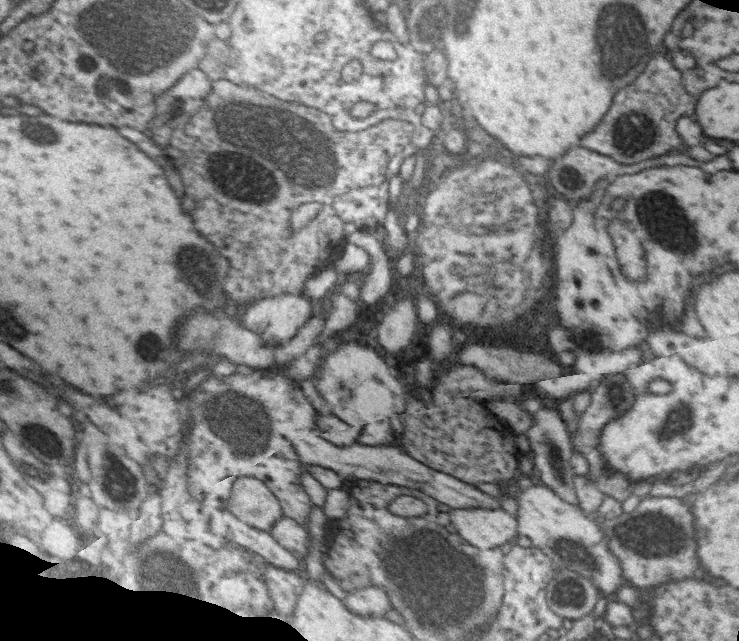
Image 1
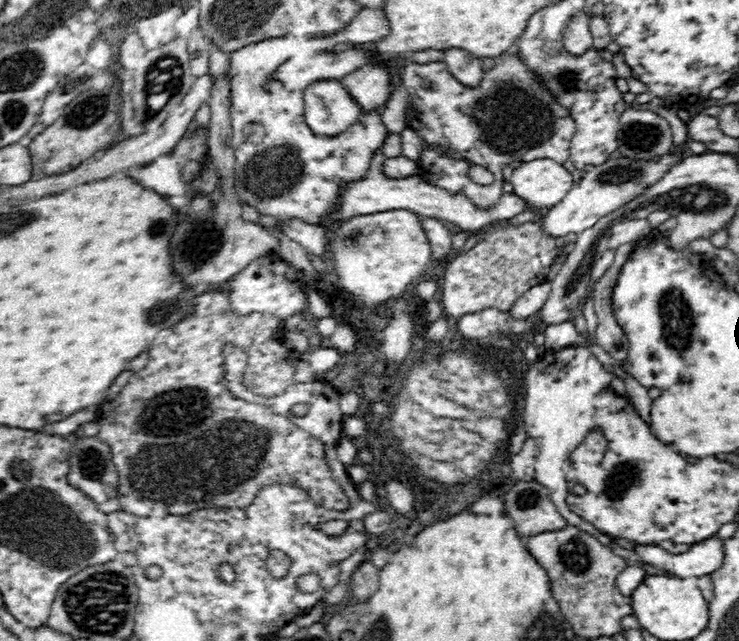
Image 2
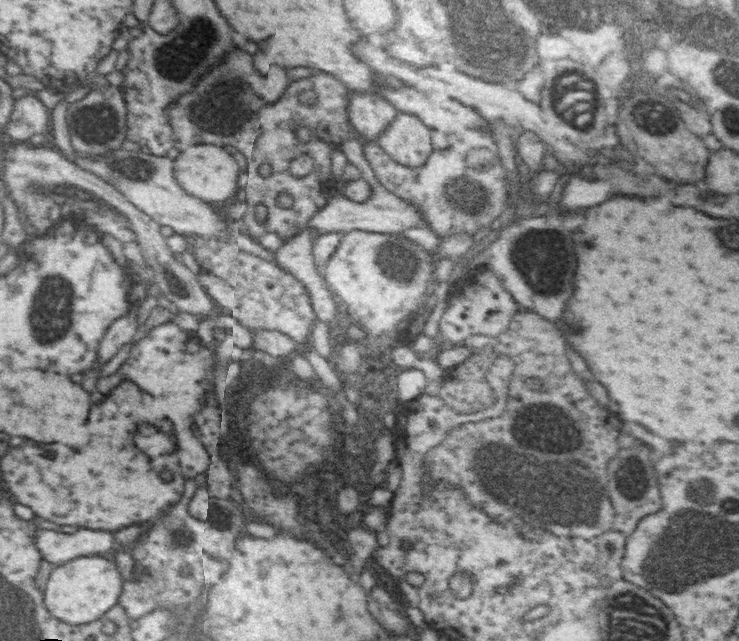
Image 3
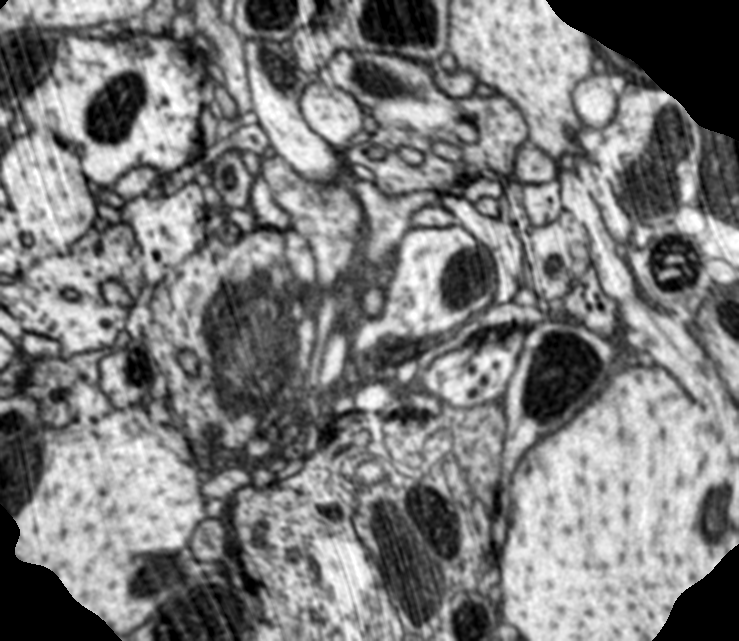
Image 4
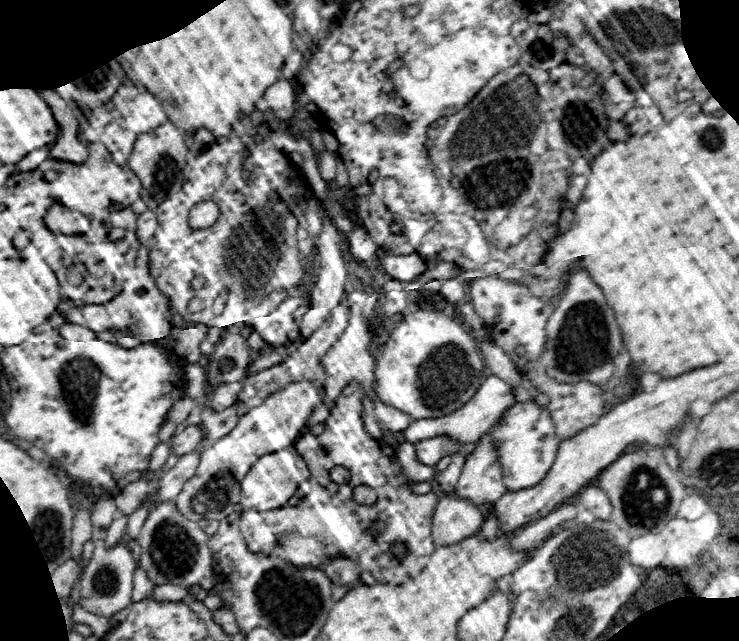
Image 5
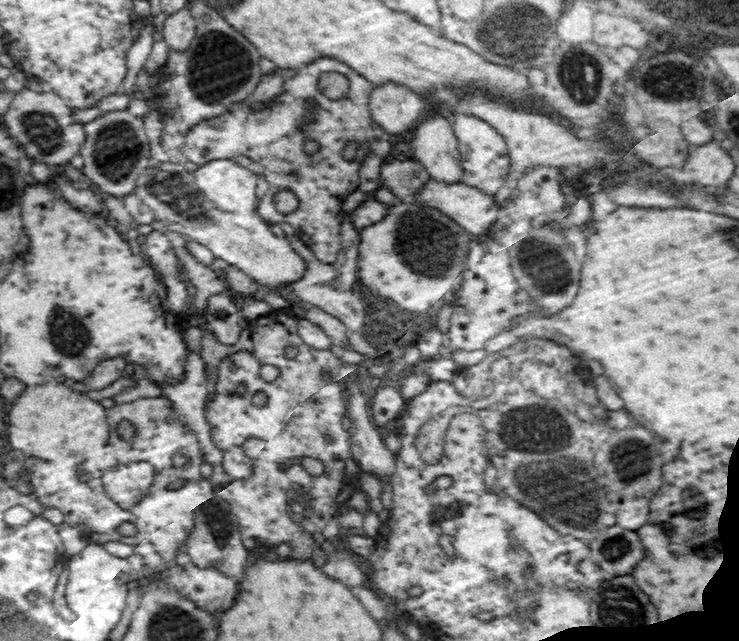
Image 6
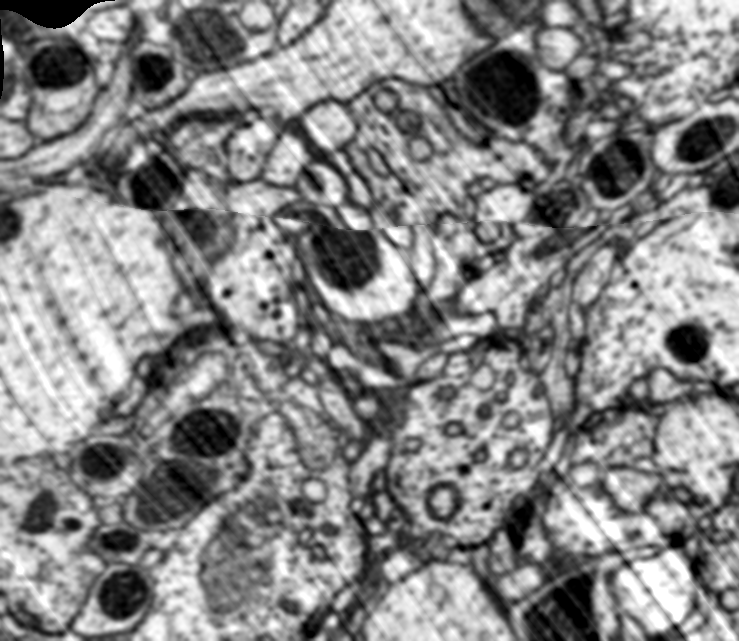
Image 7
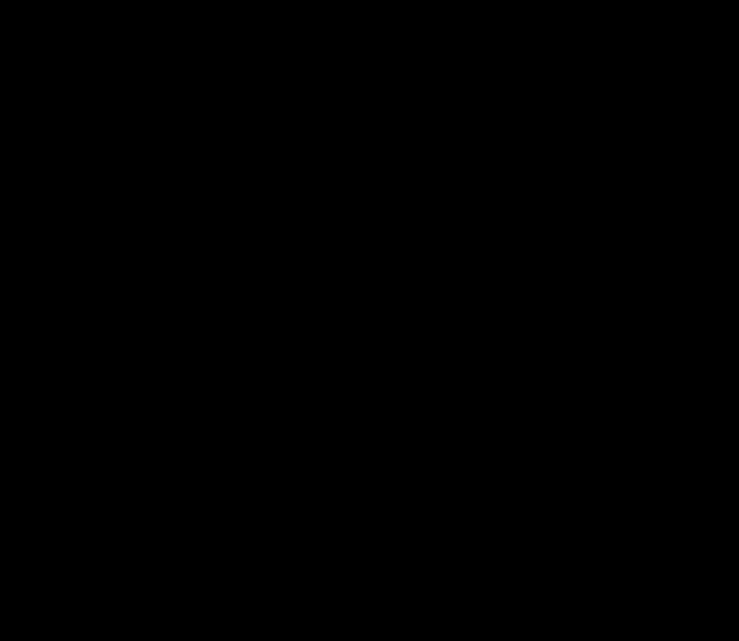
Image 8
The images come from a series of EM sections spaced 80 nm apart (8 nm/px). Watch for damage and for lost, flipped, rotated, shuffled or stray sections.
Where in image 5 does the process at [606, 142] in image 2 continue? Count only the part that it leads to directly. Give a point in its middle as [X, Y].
[262, 590]

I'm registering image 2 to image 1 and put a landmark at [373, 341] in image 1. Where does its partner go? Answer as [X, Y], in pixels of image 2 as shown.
[382, 296]

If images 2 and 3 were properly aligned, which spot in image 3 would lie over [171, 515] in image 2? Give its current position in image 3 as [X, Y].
[561, 534]

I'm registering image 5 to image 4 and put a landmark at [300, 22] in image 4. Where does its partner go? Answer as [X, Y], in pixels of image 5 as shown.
[202, 558]

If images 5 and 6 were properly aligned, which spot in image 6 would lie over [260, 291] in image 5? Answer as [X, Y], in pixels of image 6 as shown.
[300, 365]

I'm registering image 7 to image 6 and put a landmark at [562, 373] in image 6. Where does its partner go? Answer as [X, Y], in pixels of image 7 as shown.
[178, 376]

